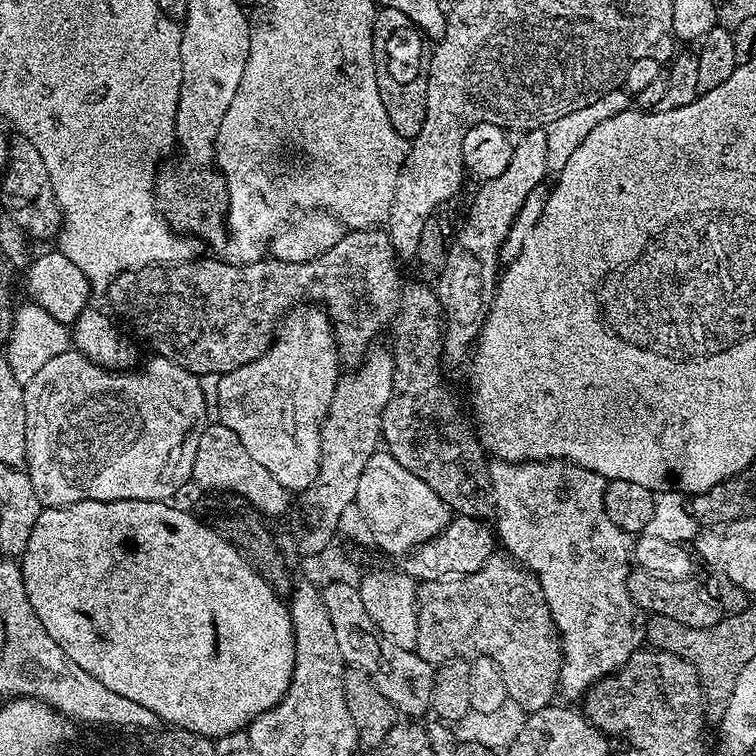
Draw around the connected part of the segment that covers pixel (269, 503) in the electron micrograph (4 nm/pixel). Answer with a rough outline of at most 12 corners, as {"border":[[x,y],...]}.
{"border":[[205,423],[191,483],[233,492],[264,518],[288,508],[283,488],[230,430]]}

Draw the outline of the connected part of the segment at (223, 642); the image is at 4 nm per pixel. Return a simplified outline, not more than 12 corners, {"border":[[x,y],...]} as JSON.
{"border":[[163,500],[44,508],[18,560],[66,658],[245,731],[289,605]]}

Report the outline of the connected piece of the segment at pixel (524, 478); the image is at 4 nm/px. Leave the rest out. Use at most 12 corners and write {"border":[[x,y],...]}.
{"border":[[566,460],[488,465],[579,701],[634,651],[629,537]]}

